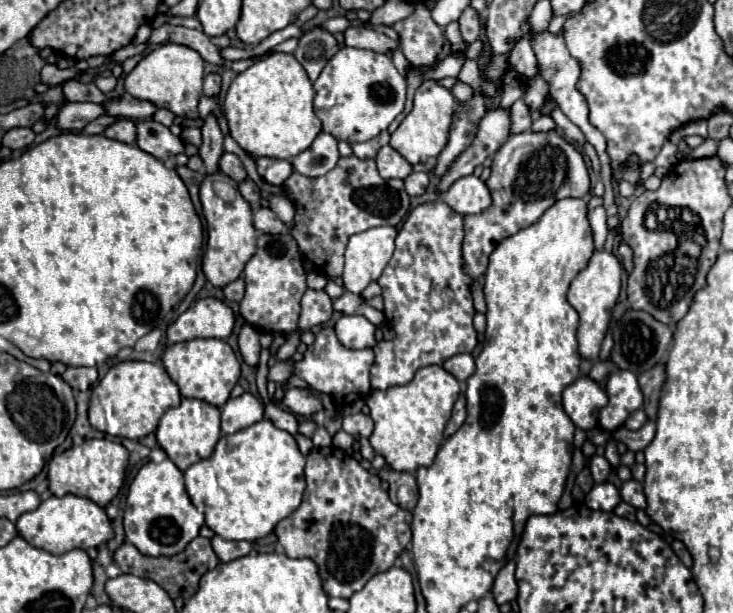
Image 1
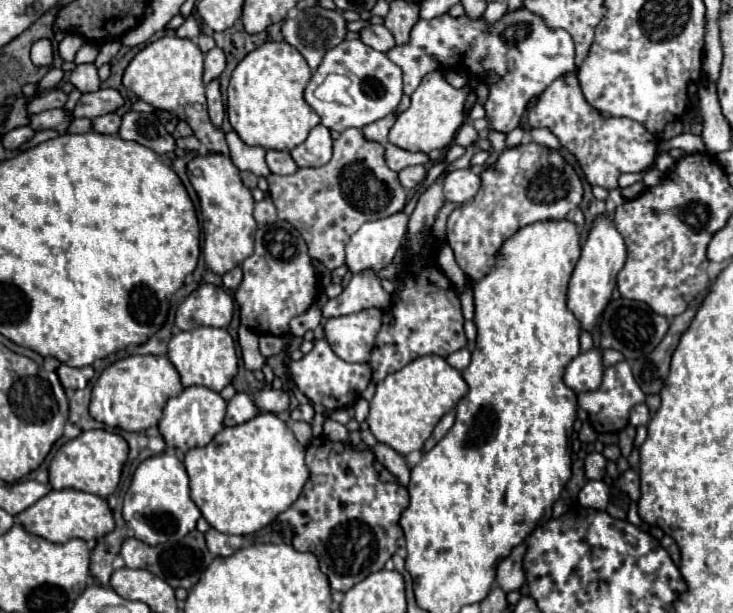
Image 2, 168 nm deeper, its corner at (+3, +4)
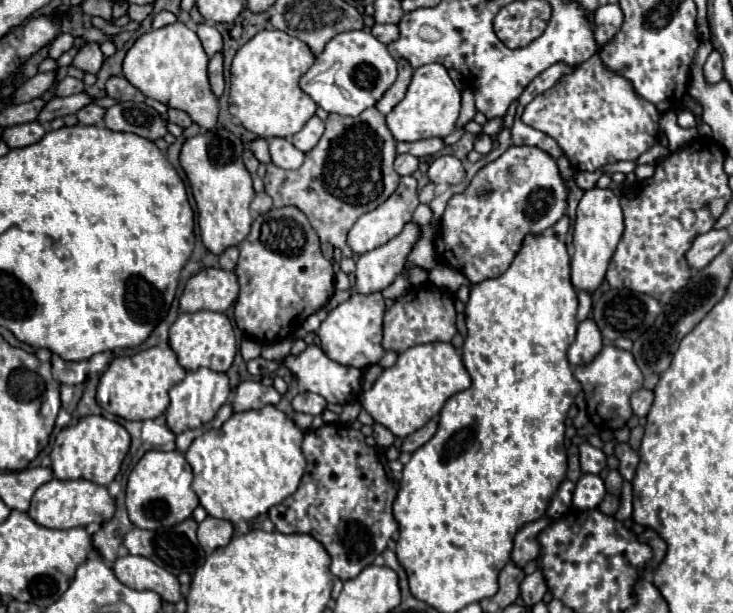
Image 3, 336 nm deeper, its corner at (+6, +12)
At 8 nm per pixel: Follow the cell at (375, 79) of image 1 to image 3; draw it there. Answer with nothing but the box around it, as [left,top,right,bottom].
[300,30,396,116]

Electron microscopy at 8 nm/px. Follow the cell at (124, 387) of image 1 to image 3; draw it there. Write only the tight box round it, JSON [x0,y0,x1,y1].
[96,348,186,420]

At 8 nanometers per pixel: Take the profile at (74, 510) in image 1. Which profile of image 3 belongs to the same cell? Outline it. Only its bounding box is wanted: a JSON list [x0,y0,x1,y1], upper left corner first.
[28,480,114,528]

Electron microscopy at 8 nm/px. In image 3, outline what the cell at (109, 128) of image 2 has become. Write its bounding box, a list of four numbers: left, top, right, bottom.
[76,104,104,126]

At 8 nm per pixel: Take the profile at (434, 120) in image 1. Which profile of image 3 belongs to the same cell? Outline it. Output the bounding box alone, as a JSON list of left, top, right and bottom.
[386,64,460,142]

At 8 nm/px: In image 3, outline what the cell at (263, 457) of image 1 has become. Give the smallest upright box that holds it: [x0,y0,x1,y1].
[184,406,306,524]

